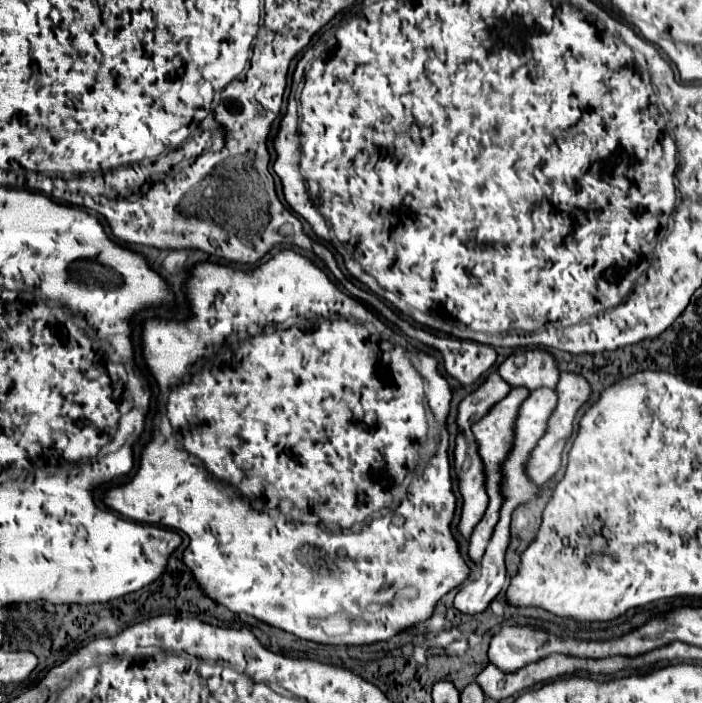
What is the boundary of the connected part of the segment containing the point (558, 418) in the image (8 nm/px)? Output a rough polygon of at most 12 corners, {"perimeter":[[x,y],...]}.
{"perimeter":[[562,373],[558,403],[546,433],[526,463],[534,485],[560,469],[576,411],[590,385],[576,373]]}

